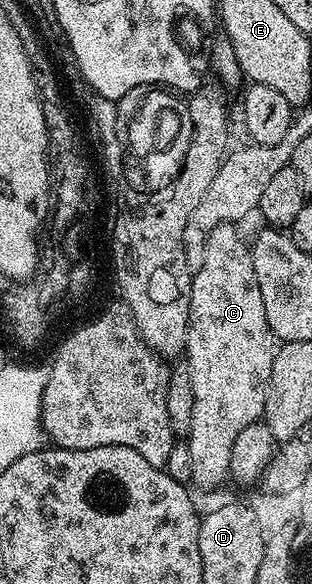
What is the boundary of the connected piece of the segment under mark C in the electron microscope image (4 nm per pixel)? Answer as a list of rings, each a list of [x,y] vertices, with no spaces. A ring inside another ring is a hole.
[[[235,224],[213,226],[203,247],[203,265],[191,278],[189,298],[189,334],[185,362],[193,378],[193,426],[187,432],[185,443],[192,463],[190,483],[199,488],[215,488],[231,471],[233,442],[245,426],[262,417],[265,398],[269,390],[269,373],[273,371],[273,358],[277,341],[265,322],[265,306],[261,303],[261,286],[253,274],[251,249],[239,237]]]

